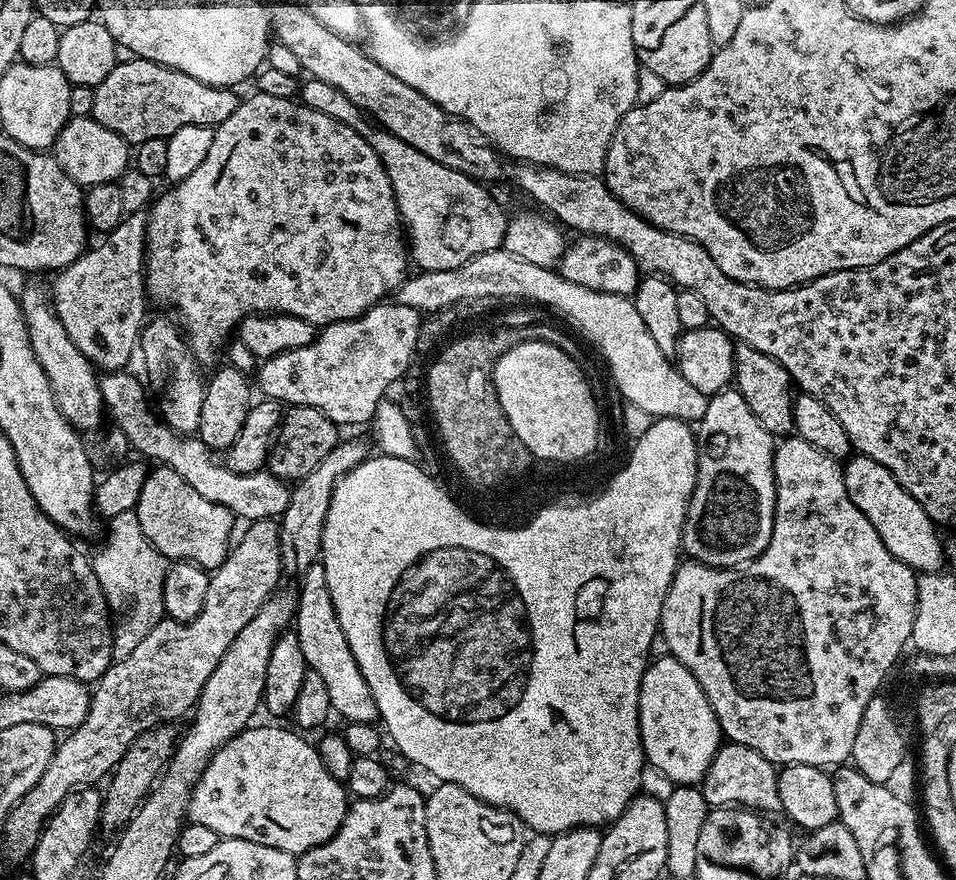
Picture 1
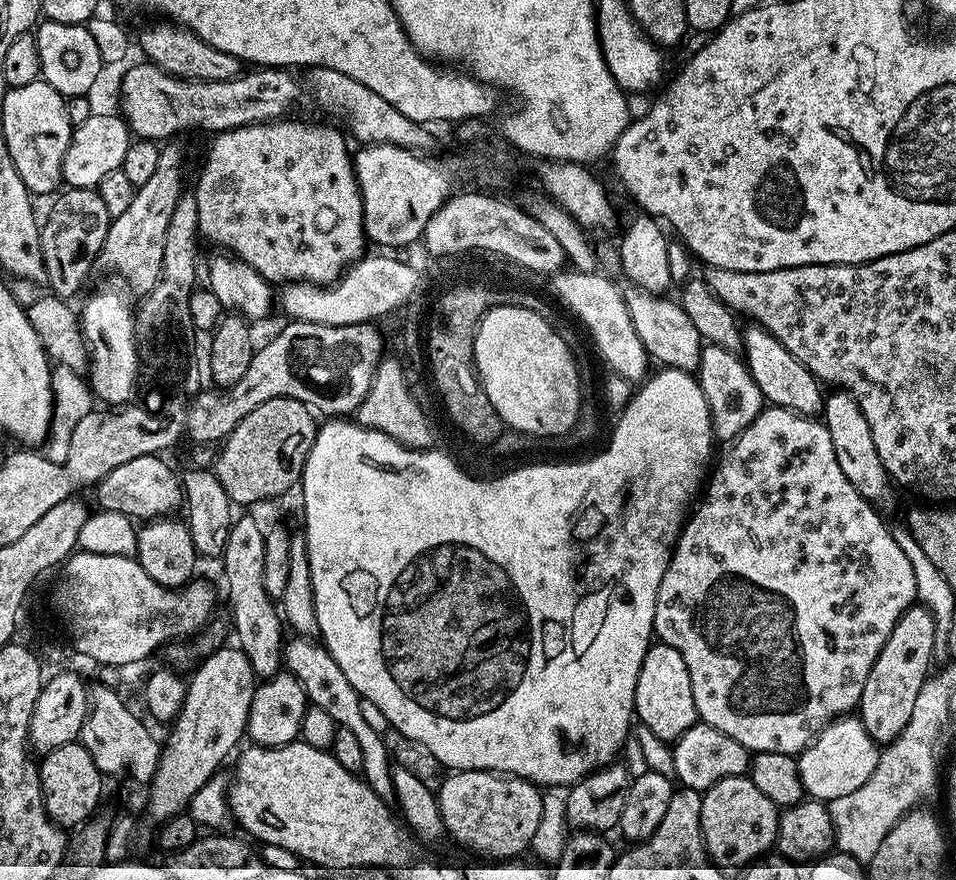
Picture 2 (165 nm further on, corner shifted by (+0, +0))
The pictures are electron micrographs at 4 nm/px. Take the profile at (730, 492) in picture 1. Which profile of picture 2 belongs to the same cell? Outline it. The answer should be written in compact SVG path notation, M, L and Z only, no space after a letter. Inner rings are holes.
M708 344L701 347L698 379L710 410L712 435L717 441L731 442L735 440L766 407L762 390L758 390L747 363L737 353L722 350L722 346Z

